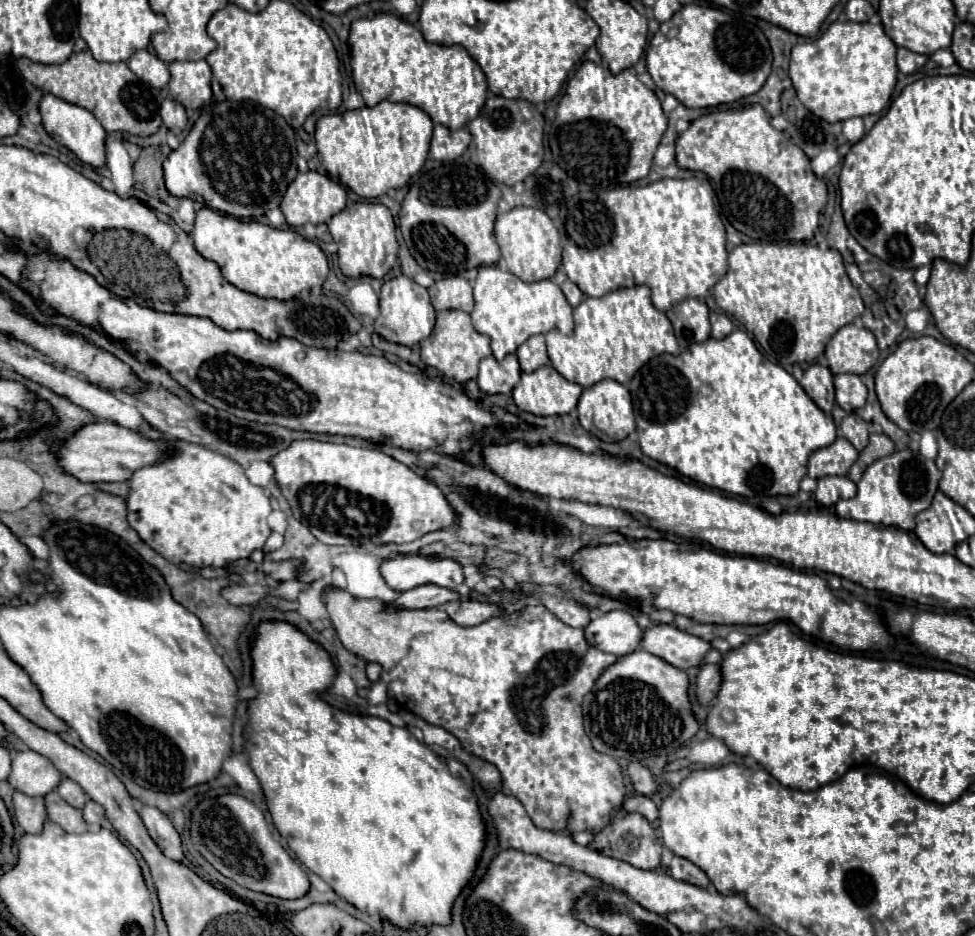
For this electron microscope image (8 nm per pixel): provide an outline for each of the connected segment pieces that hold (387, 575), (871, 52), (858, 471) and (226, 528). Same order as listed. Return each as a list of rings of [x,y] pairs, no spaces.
[[[394,556],[380,564],[380,572],[392,590],[404,592],[422,584],[456,590],[464,582],[462,566],[450,558]]]
[[[834,22],[818,40],[792,48],[790,78],[798,100],[812,114],[832,124],[882,112],[894,92],[896,74],[896,44],[880,24]]]
[[[870,434],[870,444],[859,453],[858,460],[848,472],[848,477],[857,483],[865,469],[878,458],[884,458],[894,452],[894,442],[886,434]]]
[[[172,440],[170,452],[174,454],[170,454],[160,464],[138,468],[130,478],[130,494],[126,500],[128,522],[138,532],[138,536],[160,556],[168,556],[168,562],[186,562],[194,568],[226,568],[234,560],[250,558],[254,550],[262,550],[266,538],[272,534],[266,522],[272,512],[272,506],[264,490],[246,478],[244,468],[238,466],[238,462],[234,462],[232,458],[226,458],[224,454],[182,440]]]

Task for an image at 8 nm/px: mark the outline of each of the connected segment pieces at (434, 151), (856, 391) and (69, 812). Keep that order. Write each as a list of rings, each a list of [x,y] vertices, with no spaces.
[[[436,124],[434,136],[431,138],[429,157],[440,162],[450,162],[460,158],[472,142],[472,136],[468,130],[450,130],[446,126]]]
[[[836,374],[836,402],[842,410],[854,412],[866,404],[866,386],[860,376],[856,374]]]
[[[56,790],[46,794],[46,810],[48,810],[48,818],[52,822],[60,824],[66,832],[82,834],[82,832],[88,832],[92,828],[90,824],[84,822],[82,810],[72,808],[68,802],[64,802]]]

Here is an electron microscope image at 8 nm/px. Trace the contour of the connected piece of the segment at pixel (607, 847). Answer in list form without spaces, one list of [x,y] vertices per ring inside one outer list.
[[[640,814],[614,816],[612,822],[594,838],[590,848],[598,850],[606,856],[624,860],[640,870],[656,870],[660,866],[660,856],[662,856],[662,842],[656,838],[650,822],[646,822],[646,818],[642,818]]]

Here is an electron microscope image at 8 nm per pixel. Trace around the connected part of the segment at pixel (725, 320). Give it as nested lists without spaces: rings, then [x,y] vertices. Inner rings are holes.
[[[718,312],[710,314],[710,324],[712,324],[712,338],[726,338],[734,330],[732,320],[726,314]]]

